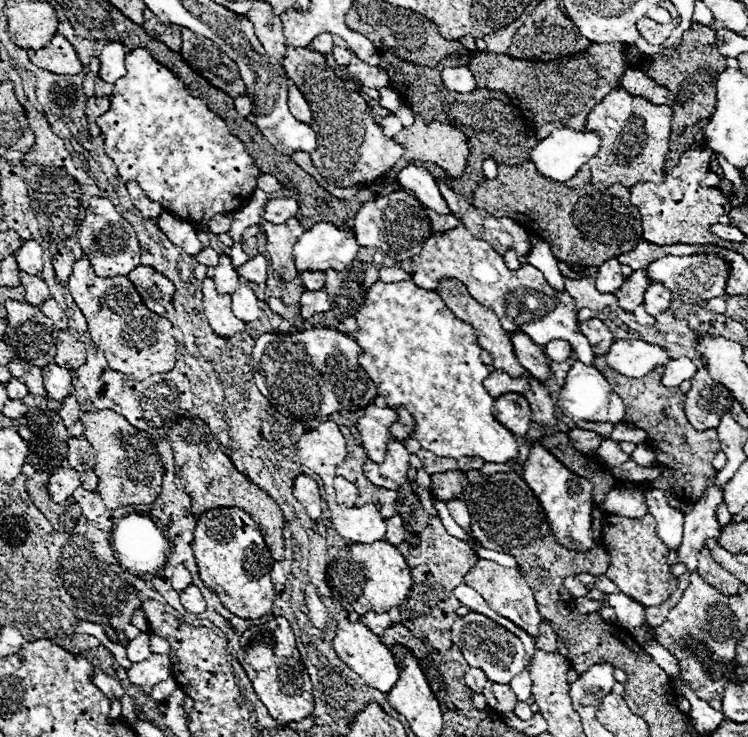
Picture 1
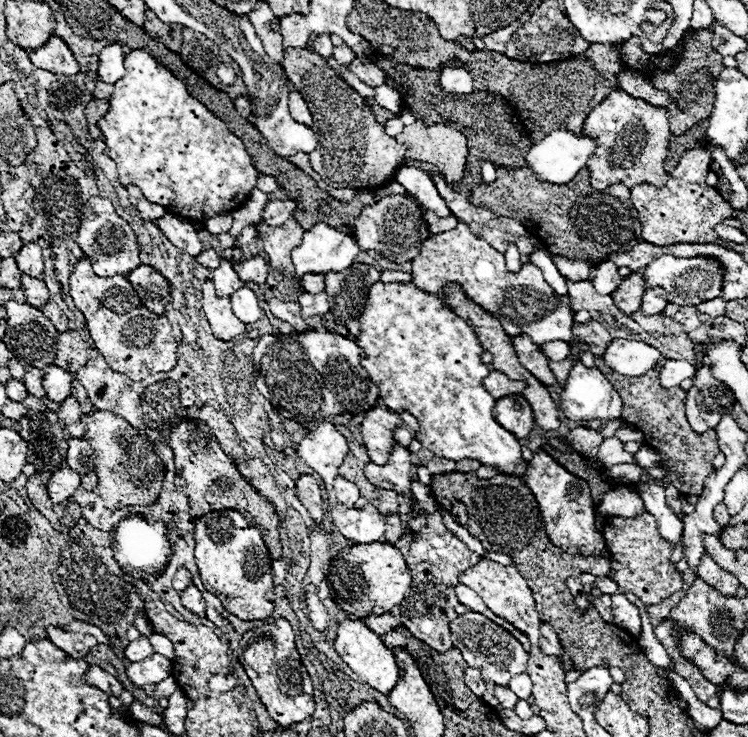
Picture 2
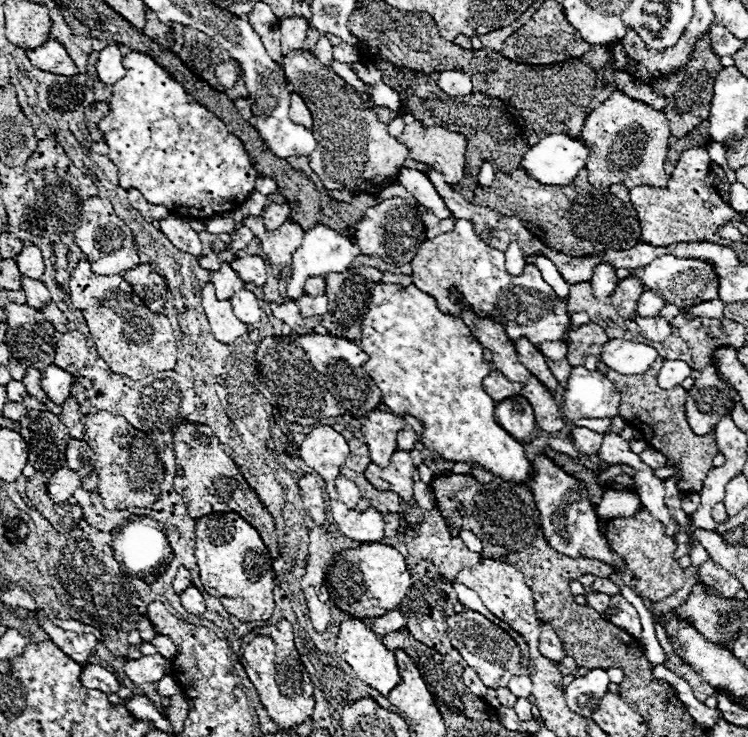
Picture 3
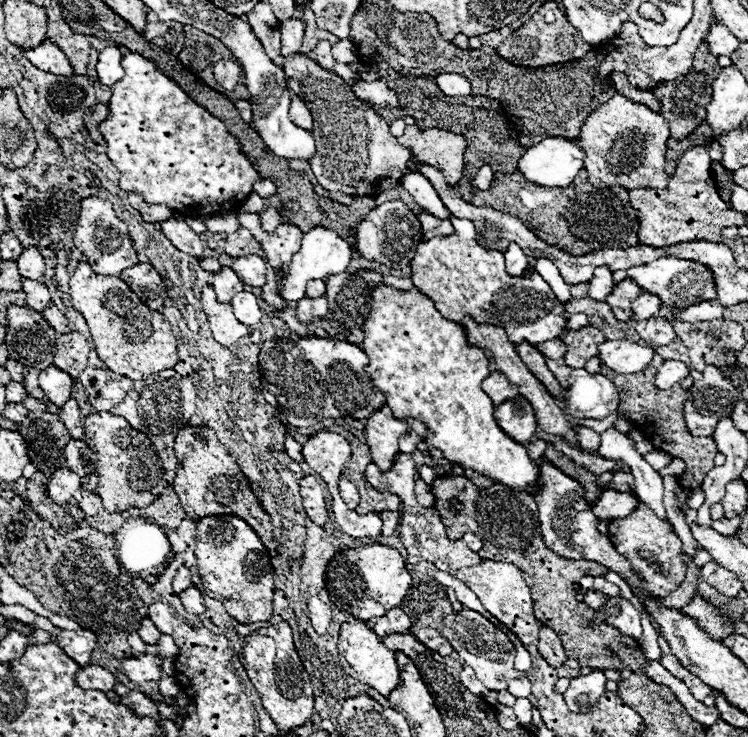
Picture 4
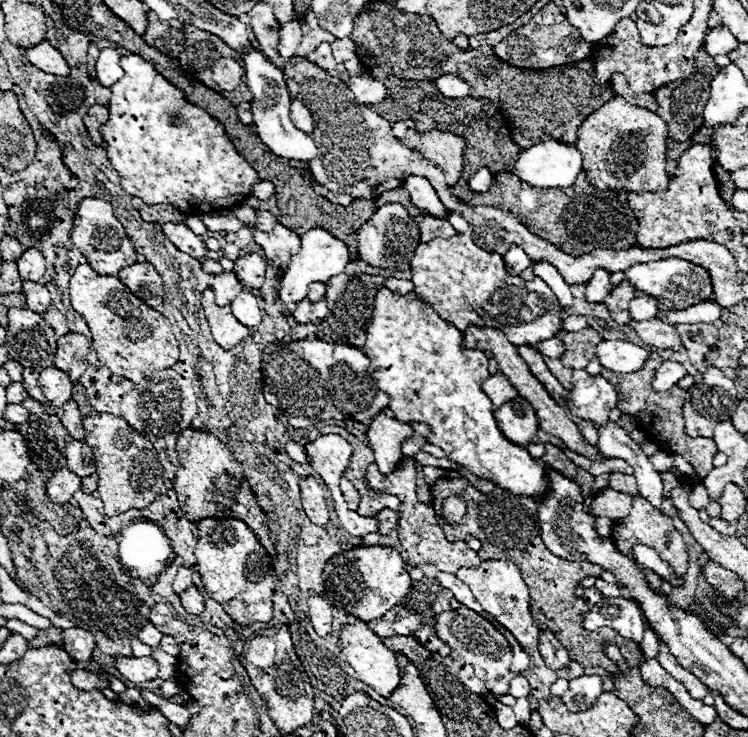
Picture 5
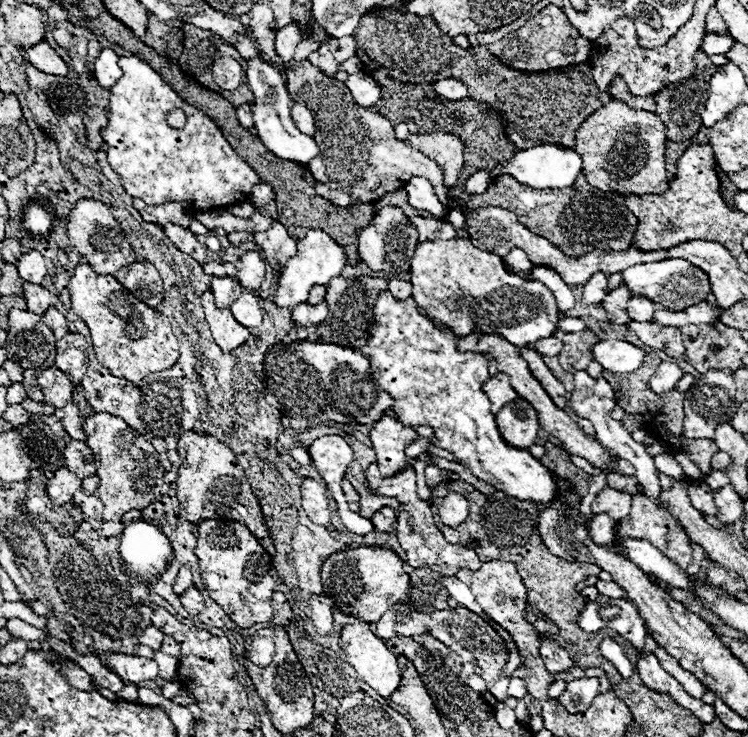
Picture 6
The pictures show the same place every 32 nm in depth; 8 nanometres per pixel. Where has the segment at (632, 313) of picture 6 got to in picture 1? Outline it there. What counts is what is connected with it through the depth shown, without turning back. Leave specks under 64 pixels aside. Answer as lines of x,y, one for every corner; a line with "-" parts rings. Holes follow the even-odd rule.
652,284
646,292
644,292
644,308
650,316
658,316
662,312
668,310
670,306
670,292
662,286
662,284

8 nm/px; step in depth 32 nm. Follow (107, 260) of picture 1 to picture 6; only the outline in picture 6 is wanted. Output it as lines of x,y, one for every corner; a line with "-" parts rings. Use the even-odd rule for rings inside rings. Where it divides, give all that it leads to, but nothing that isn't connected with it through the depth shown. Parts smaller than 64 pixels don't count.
92,198
78,200
74,204
74,208
70,210
66,230
68,230
70,244
76,248
76,252
80,252
88,260
88,264
98,274
112,274
112,272
120,270
124,264
132,264
132,260
136,260
136,254
134,254
130,242
126,240
122,226
112,216
110,208
98,200
92,200

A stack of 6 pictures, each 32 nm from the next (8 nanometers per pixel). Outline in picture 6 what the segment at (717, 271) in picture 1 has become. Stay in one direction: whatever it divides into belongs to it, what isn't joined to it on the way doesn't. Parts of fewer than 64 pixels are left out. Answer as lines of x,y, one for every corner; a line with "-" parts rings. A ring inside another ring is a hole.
668,258
668,260
660,260
660,262
646,262
646,264
636,264
632,268
626,268
622,272
622,282
626,284
626,288
632,294
640,294
640,296
664,306
670,312
686,310
688,306
702,302
704,296
710,292
710,280
708,280
706,272
682,258

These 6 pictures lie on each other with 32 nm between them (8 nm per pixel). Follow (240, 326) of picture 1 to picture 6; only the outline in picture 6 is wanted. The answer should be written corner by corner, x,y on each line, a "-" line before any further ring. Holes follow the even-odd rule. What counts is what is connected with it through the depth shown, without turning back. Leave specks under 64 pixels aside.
210,290
202,294
202,308
204,308
204,314
206,314
206,322
210,326
212,338
224,354
228,354
236,348
240,348
242,344
246,344
246,340
250,338
248,328
238,324
228,308
226,310
216,308
216,302
214,302
214,296
212,296

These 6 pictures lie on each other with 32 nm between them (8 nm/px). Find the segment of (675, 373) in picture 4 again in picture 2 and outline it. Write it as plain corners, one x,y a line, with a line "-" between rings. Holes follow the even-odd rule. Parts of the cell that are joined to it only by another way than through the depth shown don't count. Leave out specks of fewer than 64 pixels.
666,360
660,370
658,382
662,388
680,386
680,382
686,378
692,378
694,372
696,372
696,368
688,360

